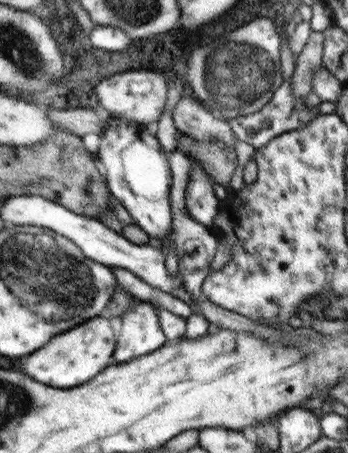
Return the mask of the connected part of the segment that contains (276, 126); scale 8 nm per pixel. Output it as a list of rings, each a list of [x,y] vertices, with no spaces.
[[[290,78],[283,81],[281,86],[274,92],[271,100],[259,111],[249,115],[242,114],[229,119],[229,121],[234,136],[258,149],[280,134],[305,128],[318,114],[320,114],[319,106],[308,108],[305,105],[305,98],[294,95],[292,79]]]

